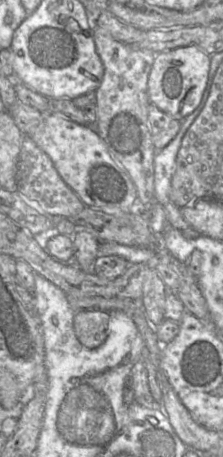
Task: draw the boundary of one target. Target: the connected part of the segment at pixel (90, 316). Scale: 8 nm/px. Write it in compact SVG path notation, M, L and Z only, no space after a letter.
M76 310L73 327L78 341L88 349L100 347L109 335L110 314L101 310Z

